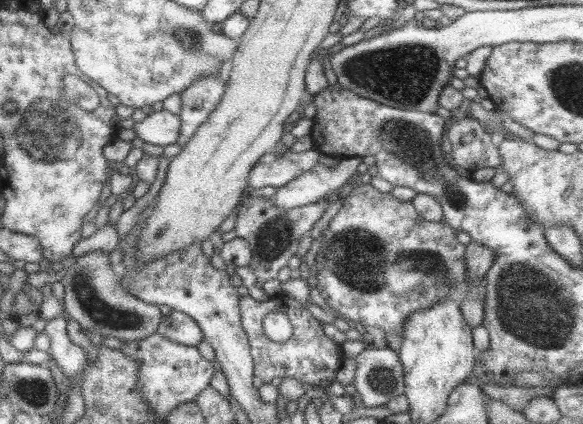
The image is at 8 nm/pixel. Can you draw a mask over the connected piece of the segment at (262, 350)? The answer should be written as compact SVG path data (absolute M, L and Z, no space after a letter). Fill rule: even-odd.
M250 296L241 297L238 303L239 320L245 331L249 354L253 361L253 376L261 379L262 383L269 384L274 377L292 377L307 387L316 387L320 379L334 377L341 366L341 346L329 339L319 322L306 310L306 305L294 303L293 308L284 305L280 299L269 299L267 301L254 301ZM268 312L282 312L287 315L293 330L291 336L282 343L272 343L264 337L261 330L263 317Z

